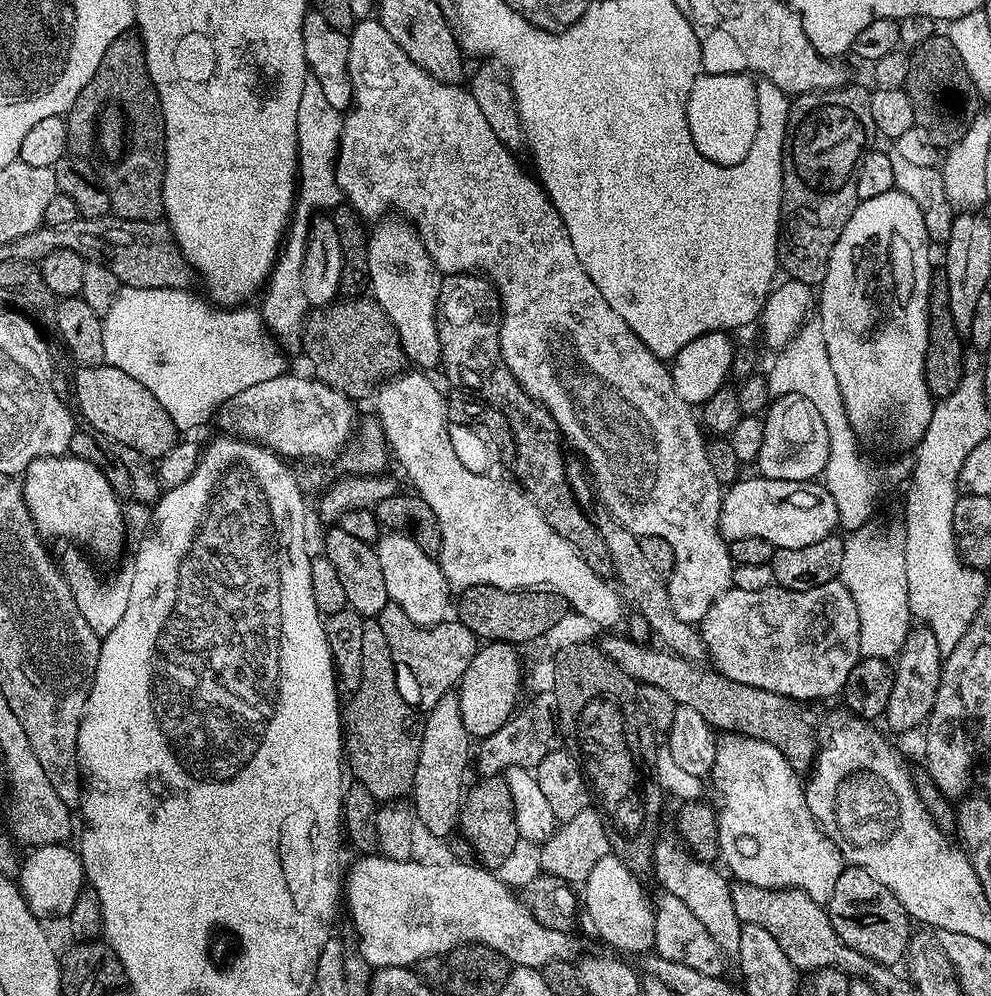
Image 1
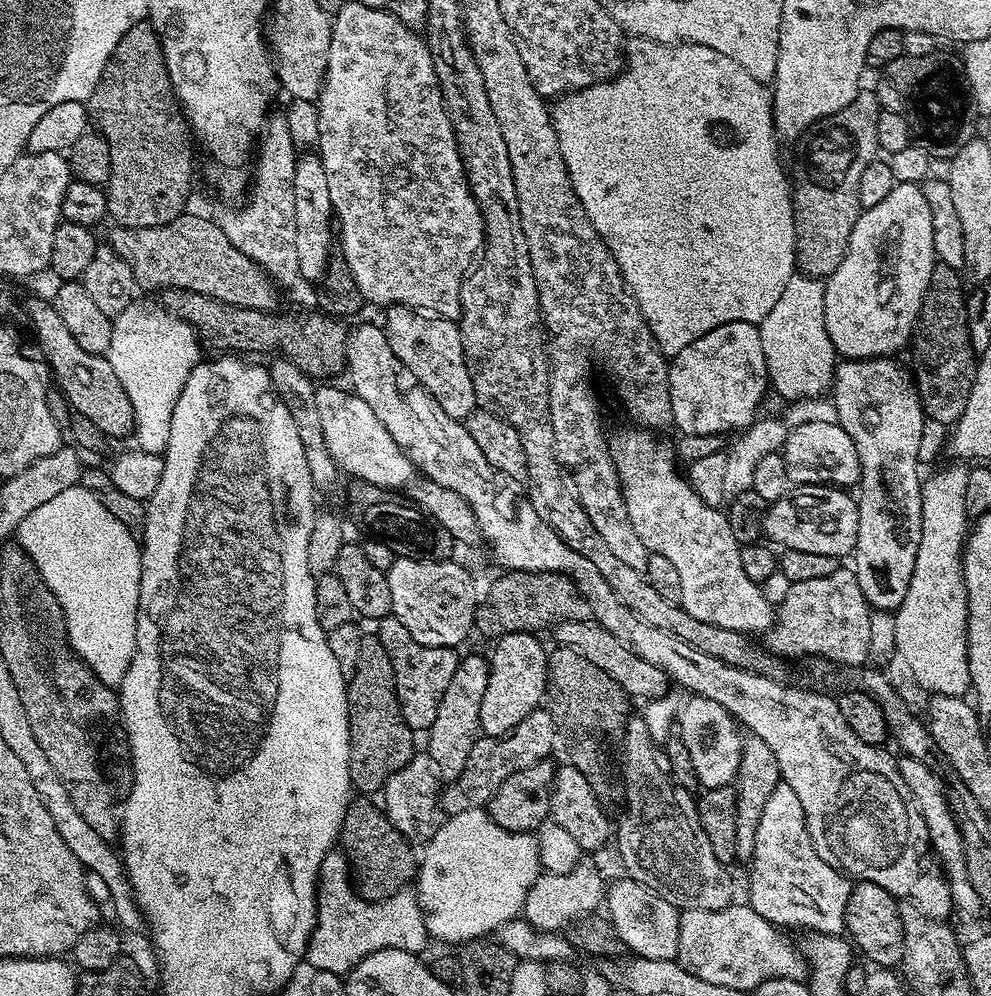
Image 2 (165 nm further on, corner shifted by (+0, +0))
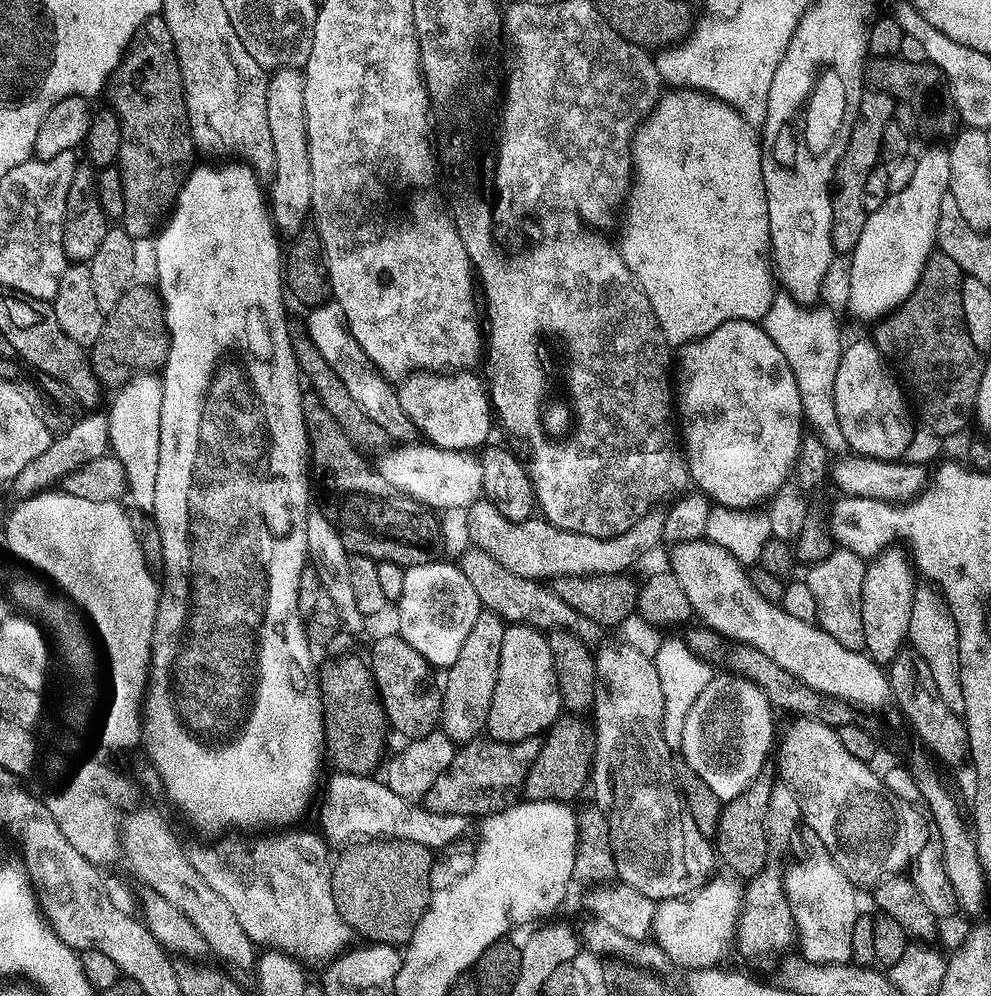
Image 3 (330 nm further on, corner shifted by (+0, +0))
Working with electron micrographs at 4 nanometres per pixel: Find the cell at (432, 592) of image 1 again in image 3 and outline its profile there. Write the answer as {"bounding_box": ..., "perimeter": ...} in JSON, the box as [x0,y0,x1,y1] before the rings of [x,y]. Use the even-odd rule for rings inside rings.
{"bounding_box":[395,563,482,670],"perimeter":[[[444,563],[404,569],[406,582],[395,605],[400,615],[398,635],[410,642],[410,646],[414,646],[414,650],[418,650],[418,654],[422,654],[436,670],[447,670],[458,658],[462,642],[466,642],[474,621],[482,611],[478,594],[474,592],[474,586],[470,586],[470,578],[466,578],[455,563]]]}

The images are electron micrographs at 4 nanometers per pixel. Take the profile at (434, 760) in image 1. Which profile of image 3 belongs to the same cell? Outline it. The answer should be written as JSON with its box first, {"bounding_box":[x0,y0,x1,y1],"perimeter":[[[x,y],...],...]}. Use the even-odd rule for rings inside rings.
{"bounding_box":[439,610,506,746],"perimeter":[[[482,610],[478,619],[474,621],[466,642],[462,642],[462,651],[458,658],[447,668],[448,681],[442,684],[444,701],[440,707],[439,727],[457,745],[463,746],[470,740],[475,740],[486,729],[486,718],[490,714],[490,698],[494,698],[494,682],[498,682],[498,658],[502,654],[502,634],[506,627],[506,621],[497,612]]]}

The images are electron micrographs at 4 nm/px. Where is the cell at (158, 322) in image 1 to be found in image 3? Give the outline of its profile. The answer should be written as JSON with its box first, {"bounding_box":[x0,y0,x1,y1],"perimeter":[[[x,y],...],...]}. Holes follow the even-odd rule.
{"bounding_box":[106,371,164,513],"perimeter":[[[151,371],[133,374],[118,388],[112,400],[112,409],[106,412],[109,424],[111,455],[122,462],[126,470],[127,499],[136,503],[139,511],[151,513],[154,506],[154,478],[158,478],[158,450],[160,449],[160,411],[164,385],[159,375]]]}

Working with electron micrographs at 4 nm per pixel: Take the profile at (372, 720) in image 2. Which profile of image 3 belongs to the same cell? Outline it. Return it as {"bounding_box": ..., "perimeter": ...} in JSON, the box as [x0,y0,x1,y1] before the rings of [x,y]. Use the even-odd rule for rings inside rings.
{"bounding_box":[319,654,390,776],"perimeter":[[[345,654],[323,665],[319,673],[324,702],[326,756],[337,773],[371,776],[385,759],[384,747],[390,737],[388,715],[376,688],[376,679],[367,659],[359,660],[356,654]]]}

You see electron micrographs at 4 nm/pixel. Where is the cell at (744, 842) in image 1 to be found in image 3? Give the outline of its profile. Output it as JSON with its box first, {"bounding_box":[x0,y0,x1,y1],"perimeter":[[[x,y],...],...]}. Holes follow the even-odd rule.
{"bounding_box":[784,826,858,964],"perimeter":[[[806,826],[801,827],[798,832],[798,840],[804,843],[805,856],[785,867],[784,893],[790,904],[790,914],[795,935],[798,937],[798,944],[800,940],[801,949],[799,948],[799,951],[805,960],[812,960],[815,964],[849,963],[852,958],[852,931],[858,915],[858,909],[856,909],[857,885],[853,884],[850,878],[846,878],[846,874],[842,874],[840,867],[832,861],[832,856],[826,850],[826,846],[822,846],[822,838],[818,838],[818,834],[814,834],[814,830],[810,830]]]}

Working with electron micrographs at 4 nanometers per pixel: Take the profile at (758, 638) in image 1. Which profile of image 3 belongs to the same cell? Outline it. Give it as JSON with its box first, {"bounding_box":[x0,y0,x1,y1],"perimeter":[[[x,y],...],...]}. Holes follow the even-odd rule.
{"bounding_box":[807,547,866,651],"perimeter":[[[837,547],[822,562],[811,565],[812,576],[807,577],[816,603],[815,623],[826,634],[833,636],[846,650],[861,651],[864,648],[864,627],[862,626],[862,582],[866,567],[865,557],[850,550]]]}

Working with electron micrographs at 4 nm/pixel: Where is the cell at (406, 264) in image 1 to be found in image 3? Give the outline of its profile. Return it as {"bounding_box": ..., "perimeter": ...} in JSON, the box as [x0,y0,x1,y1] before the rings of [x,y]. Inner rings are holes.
{"bounding_box":[399,370,494,452],"perimeter":[[[420,370],[399,385],[402,410],[419,431],[421,428],[428,435],[425,436],[427,443],[451,452],[468,452],[479,449],[489,439],[487,436],[492,432],[492,422],[494,424],[493,408],[485,381],[472,375],[476,374],[468,370],[456,370],[451,374]]]}

